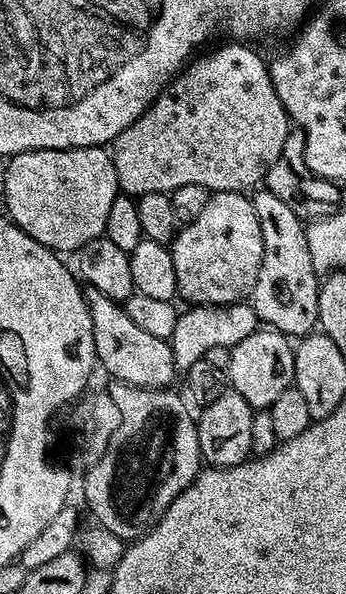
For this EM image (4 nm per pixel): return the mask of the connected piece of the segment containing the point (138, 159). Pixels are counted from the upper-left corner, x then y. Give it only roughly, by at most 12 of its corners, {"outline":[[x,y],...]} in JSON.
{"outline":[[239,41],[114,139],[120,192],[246,192],[289,116]]}

